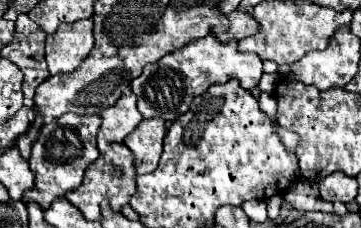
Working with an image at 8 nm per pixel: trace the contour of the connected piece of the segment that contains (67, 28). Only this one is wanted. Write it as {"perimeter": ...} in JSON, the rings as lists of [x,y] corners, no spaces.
{"perimeter":[[[77,20],[73,24],[61,24],[57,32],[47,36],[45,58],[49,72],[63,74],[73,72],[93,48],[93,20]]]}

